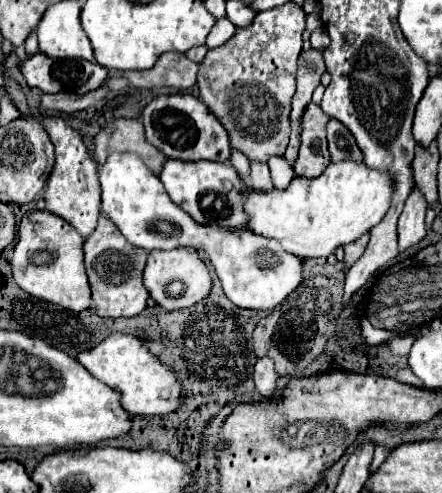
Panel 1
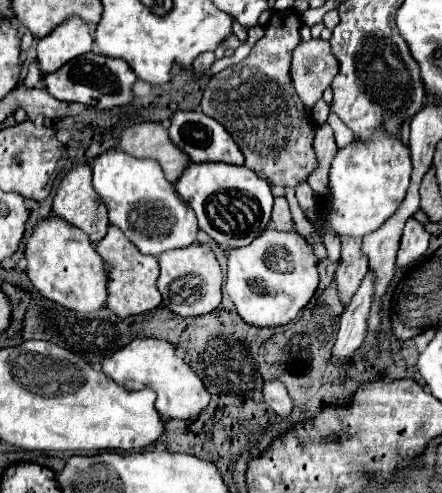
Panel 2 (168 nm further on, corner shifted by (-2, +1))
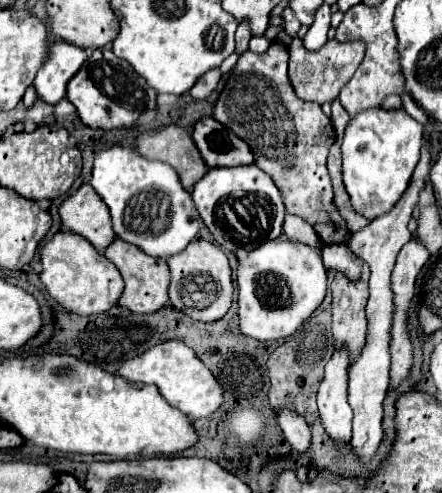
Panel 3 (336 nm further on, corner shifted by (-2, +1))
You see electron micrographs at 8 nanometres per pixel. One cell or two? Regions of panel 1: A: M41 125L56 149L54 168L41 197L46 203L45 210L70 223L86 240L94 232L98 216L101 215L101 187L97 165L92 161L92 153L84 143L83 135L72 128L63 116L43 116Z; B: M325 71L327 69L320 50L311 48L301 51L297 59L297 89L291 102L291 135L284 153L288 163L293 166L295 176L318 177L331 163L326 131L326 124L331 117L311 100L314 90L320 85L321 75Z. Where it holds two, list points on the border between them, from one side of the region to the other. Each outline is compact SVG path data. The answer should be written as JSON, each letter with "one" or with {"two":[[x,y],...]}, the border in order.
{"A":"one","B":{"two":[[310,99],[299,116],[299,145],[296,150],[295,159],[292,162],[293,165]]}}

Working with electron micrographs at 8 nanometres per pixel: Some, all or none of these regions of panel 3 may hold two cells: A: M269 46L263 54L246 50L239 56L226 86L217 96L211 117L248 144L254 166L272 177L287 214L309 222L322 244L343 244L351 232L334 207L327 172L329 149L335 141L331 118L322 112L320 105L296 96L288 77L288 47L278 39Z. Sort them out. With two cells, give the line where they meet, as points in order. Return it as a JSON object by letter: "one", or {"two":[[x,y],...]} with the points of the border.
{"A":"one"}

